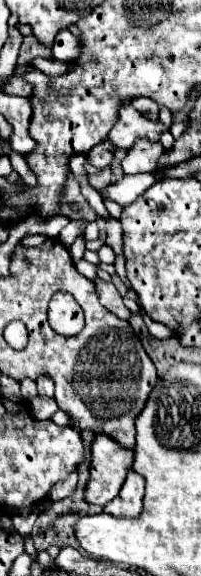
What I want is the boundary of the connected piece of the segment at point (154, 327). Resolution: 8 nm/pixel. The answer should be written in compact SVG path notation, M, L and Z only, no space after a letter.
M143 315L143 319L145 319L145 325L147 325L147 329L149 329L149 333L153 335L153 337L159 337L159 339L167 339L167 337L173 337L173 331L167 327L167 325L163 325L163 323L155 323L151 317L147 317L147 315Z

